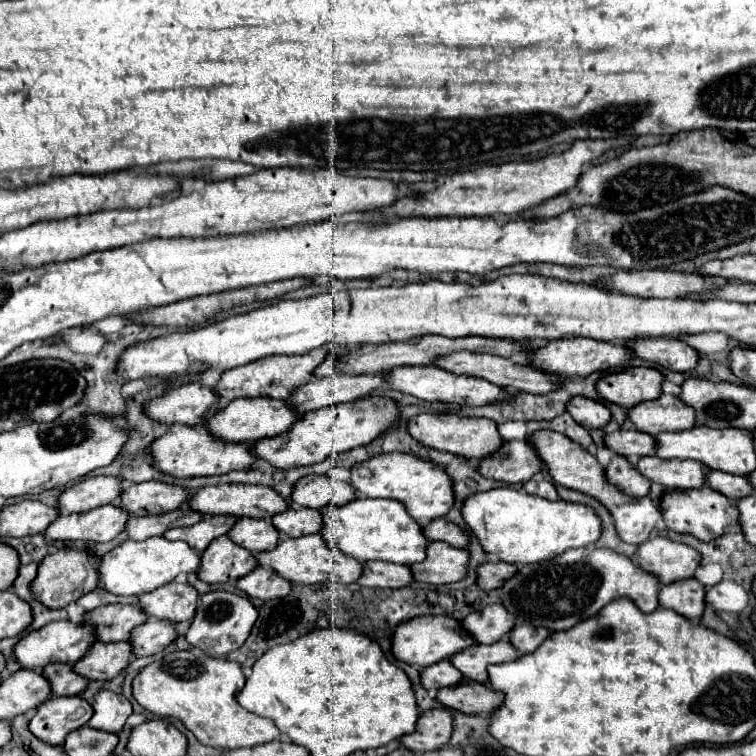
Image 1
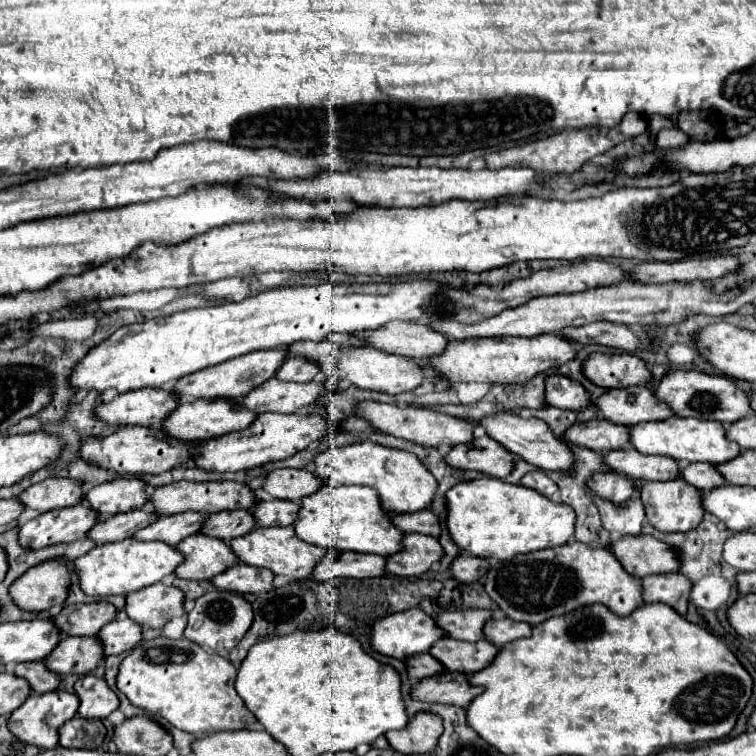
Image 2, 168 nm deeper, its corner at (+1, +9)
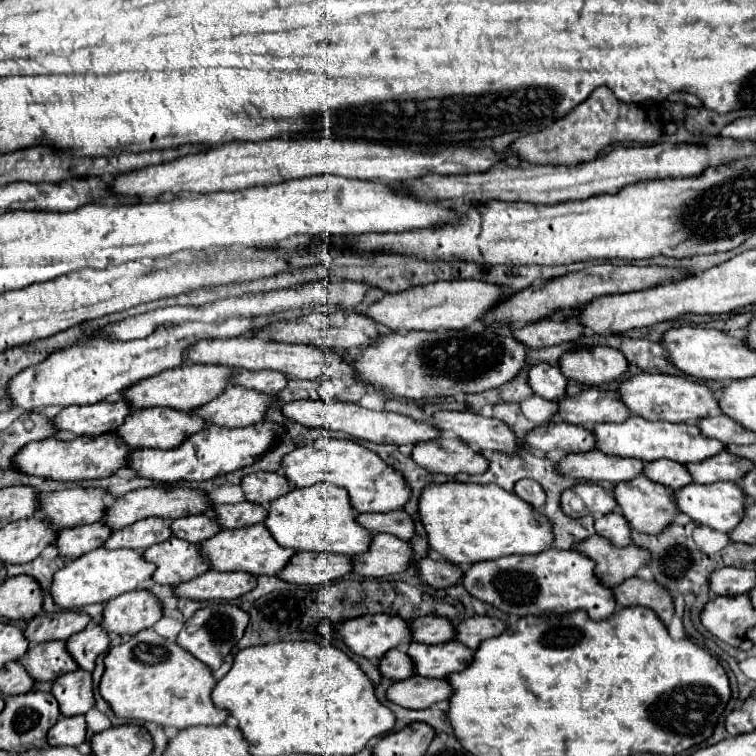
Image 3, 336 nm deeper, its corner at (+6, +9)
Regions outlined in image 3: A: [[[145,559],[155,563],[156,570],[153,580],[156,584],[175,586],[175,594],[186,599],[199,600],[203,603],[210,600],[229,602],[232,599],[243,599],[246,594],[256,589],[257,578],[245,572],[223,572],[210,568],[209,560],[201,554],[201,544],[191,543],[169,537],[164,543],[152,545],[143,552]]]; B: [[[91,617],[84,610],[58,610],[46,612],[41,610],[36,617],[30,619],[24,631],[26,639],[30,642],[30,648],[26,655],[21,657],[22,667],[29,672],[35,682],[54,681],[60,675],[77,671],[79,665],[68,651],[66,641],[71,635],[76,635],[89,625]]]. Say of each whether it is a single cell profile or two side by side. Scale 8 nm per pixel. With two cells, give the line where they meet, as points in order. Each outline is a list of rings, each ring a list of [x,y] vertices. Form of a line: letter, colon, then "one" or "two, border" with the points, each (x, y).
A: two, border (210, 569), (192, 578), (175, 586)
B: two, border (65, 642), (63, 640), (48, 640), (30, 646)

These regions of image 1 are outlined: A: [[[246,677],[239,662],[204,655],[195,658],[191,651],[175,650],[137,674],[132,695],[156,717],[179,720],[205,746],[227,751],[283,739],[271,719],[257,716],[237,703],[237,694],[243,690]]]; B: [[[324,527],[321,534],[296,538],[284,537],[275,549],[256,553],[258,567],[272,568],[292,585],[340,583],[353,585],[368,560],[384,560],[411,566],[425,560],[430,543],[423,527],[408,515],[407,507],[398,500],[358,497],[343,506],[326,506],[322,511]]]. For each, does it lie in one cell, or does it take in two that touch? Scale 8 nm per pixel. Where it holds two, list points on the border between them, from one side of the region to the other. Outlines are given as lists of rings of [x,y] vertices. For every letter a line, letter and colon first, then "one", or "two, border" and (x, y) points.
A: one
B: two, border (322, 534), (323, 539), (330, 546), (363, 562)

